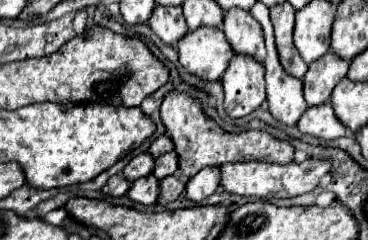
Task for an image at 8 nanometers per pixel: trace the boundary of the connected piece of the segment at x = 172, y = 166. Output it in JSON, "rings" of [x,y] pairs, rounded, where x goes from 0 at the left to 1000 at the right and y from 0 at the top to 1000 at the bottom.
{"rings":[[[451,633],[446,650],[424,658],[424,700],[418,700],[418,733],[429,733],[429,750],[467,733],[473,717],[484,717],[484,650],[478,633]]]}

